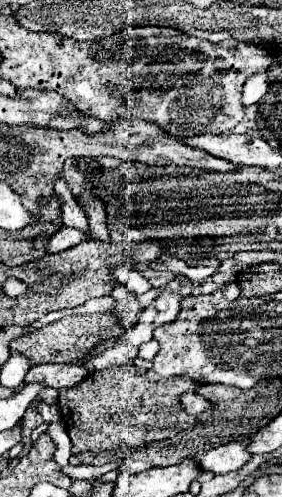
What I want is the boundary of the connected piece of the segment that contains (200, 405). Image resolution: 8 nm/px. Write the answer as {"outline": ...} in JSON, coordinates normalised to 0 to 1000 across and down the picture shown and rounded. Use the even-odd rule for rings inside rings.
{"outline":[[[684,787],[649,791],[649,795],[635,799],[635,811],[642,811],[642,823],[649,823],[656,831],[677,831],[677,835],[706,835],[706,831],[720,831],[727,823],[748,827],[741,807],[727,807],[720,799],[706,799],[706,795],[684,791]]]}

